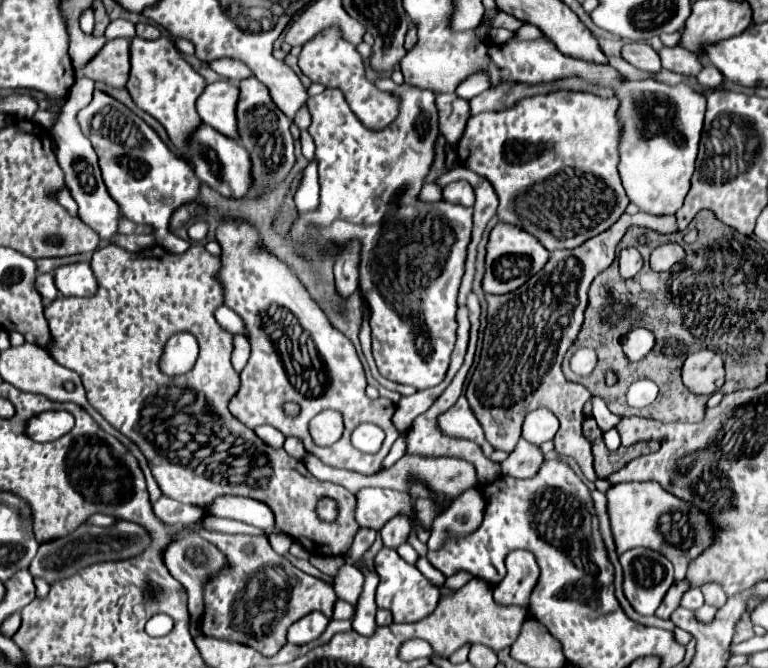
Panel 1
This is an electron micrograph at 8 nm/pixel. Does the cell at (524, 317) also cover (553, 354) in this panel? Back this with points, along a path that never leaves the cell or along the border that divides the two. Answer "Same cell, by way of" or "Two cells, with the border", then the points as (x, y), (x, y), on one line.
Same cell, by way of (538, 329)

